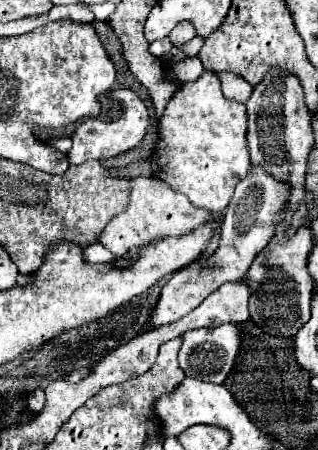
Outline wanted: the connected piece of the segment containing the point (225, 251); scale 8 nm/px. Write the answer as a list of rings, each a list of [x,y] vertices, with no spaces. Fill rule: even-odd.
[[[252,166],[250,176],[246,176],[246,180],[238,184],[224,212],[224,222],[222,222],[222,232],[220,232],[220,242],[218,242],[216,252],[208,260],[202,260],[202,262],[196,260],[194,264],[188,264],[186,268],[174,272],[170,282],[162,286],[160,298],[150,314],[150,322],[142,328],[140,334],[184,318],[194,308],[198,308],[198,304],[202,304],[202,300],[206,300],[206,296],[218,290],[222,284],[240,280],[248,272],[254,256],[274,236],[276,232],[274,226],[280,220],[280,212],[286,206],[286,200],[288,200],[288,186],[270,178],[266,172],[262,172],[262,168]]]

